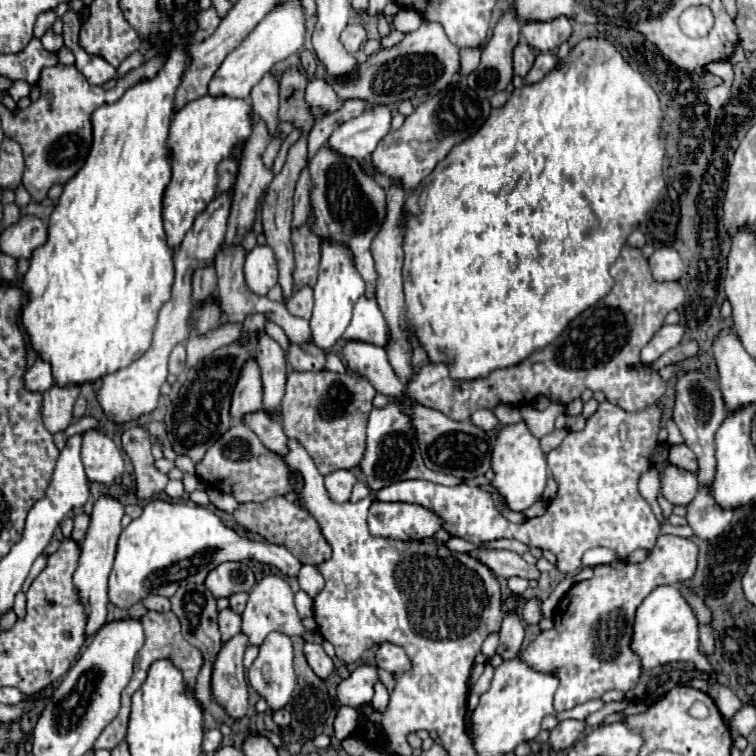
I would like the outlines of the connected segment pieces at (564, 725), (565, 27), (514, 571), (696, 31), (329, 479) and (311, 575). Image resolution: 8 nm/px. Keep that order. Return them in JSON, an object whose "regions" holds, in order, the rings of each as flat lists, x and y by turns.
{"regions":[[[566,719,566,721,560,721,552,733,550,733,550,747,552,749,570,749,576,739,584,733,586,729,586,721,578,721,578,719]],[[556,17,550,21,526,21,522,25,522,37,528,41,530,47,536,51,552,51,562,41,570,39,572,25,566,17]],[[474,551,472,553,474,557,478,557,484,565,488,565,492,569,492,573,496,573,496,577,512,577,512,575,518,575,518,577,524,577,524,579,534,579,538,581,540,579,540,571,536,565,528,565,524,561,522,555,518,553,512,553,512,551]],[[688,7,680,15,680,25,684,27,688,37,702,37,712,27,712,13,708,7]],[[340,469,340,471,334,471,330,475,324,477,324,485,328,489,328,495,338,501,338,503,344,503,350,499,352,495,352,487,356,483,356,477,352,471,346,471,346,469]],[[304,565,300,569,300,573,298,573,298,583,310,597,314,597,314,595,318,595,322,591,324,577,318,573,318,569,314,565]]]}

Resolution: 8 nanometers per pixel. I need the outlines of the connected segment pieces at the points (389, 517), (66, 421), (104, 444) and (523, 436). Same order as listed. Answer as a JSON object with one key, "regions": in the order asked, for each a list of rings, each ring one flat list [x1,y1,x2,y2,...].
{"regions":[[[374,501,368,513,370,533,390,539,428,539,444,527,444,519,416,503]],[[54,385,44,393,42,417,44,417,46,429,52,435,58,431,64,431,72,423,72,405,80,395,80,391,82,391,82,385,68,385,62,389]],[[98,429,84,431,82,439,82,463,88,479,112,485,124,473,124,459,116,443]],[[524,421,504,425,500,429,492,449,492,471,496,475,492,485,506,497,506,503,512,511,522,511,540,501,548,479,548,465,546,455,540,449,540,439,530,433]]]}

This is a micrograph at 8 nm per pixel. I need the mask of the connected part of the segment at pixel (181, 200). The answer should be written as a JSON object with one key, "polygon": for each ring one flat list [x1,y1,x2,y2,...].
{"polygon":[[212,95,198,97,174,113,168,137,168,145,172,149,172,181,164,193,164,229,172,247,182,243,194,219,216,197,218,163,232,157,236,147,250,139,254,131,252,117,254,109,246,99]]}

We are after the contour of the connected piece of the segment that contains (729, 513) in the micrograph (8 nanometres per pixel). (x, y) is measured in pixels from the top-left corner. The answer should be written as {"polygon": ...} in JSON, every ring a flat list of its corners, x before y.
{"polygon":[[702,485,688,505,688,525,700,539,716,539,731,527,734,510,722,509,714,499,712,485]]}

